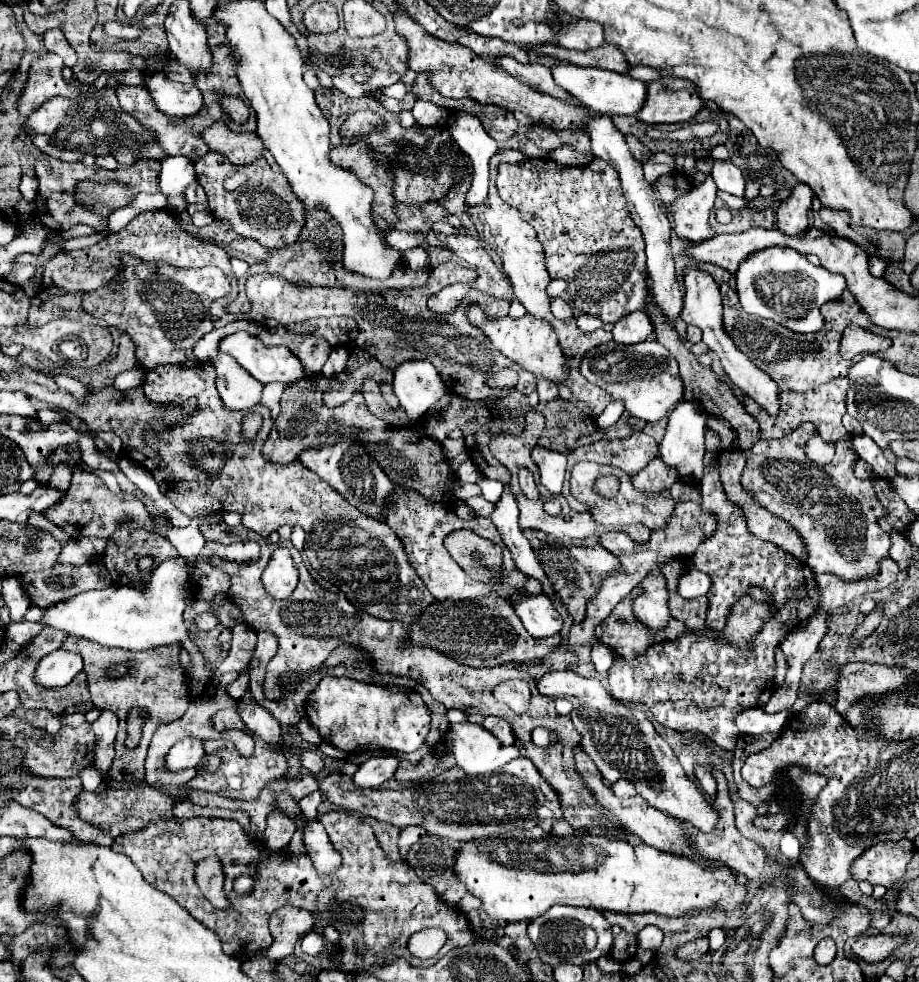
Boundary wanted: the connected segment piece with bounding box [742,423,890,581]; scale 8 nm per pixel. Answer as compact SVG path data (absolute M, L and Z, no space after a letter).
M804 423L790 435L784 435L782 439L758 441L752 449L744 451L746 467L742 473L742 487L748 493L752 493L762 507L788 521L804 537L804 543L808 545L808 553L810 553L806 565L816 575L832 573L842 581L860 581L864 577L874 577L880 571L880 561L888 557L888 549L890 549L890 537L878 525L878 519L884 515L884 507L876 501L872 483L856 479L854 465L858 461L858 455L852 449L852 443L848 439L836 443L836 457L828 465L816 465L806 457L804 445L814 433L816 433L814 425Z

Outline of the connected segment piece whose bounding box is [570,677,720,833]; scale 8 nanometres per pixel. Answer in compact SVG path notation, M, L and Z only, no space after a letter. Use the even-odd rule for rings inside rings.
M580 677L574 681L574 685L578 685L576 689L580 689L576 693L584 695L572 699L574 709L570 717L574 721L574 727L582 735L582 749L596 763L600 775L610 783L628 779L634 783L636 793L642 795L648 805L674 819L692 823L702 833L714 831L720 819L718 811L710 805L710 801L706 801L696 783L690 781L670 745L656 733L648 715L642 709L634 709L616 701L598 679Z

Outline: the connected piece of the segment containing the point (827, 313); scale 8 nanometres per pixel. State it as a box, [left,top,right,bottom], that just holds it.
[722,285,882,391]

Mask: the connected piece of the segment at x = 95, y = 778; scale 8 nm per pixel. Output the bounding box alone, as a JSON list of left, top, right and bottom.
[80,765,102,789]

